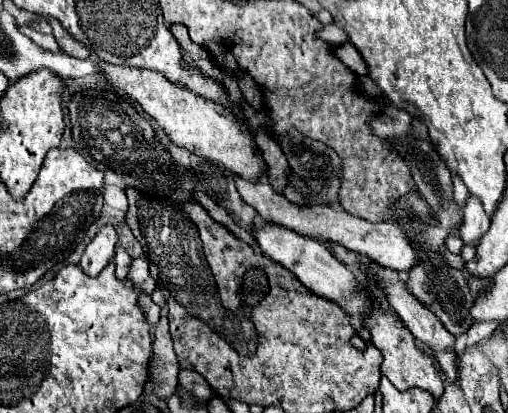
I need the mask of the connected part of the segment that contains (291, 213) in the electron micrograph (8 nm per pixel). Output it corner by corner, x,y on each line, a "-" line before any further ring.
234,177
236,179
236,187
242,195
242,199
252,205
262,219
266,221
274,221
280,223
288,229
294,229
300,235
308,235
316,241
324,241
324,243
334,243
334,245
342,245
358,255
370,257
372,261
376,261
382,267
394,269
394,271
404,271
408,273
410,267
416,267
418,261
422,261
422,253
412,247
410,237
402,231
400,225
396,223
370,223
366,219
354,217
350,213
346,213
344,209
340,209
338,205
298,205
288,201
284,195
274,193
274,189
268,185
268,181
258,181
258,183
250,183
242,177

